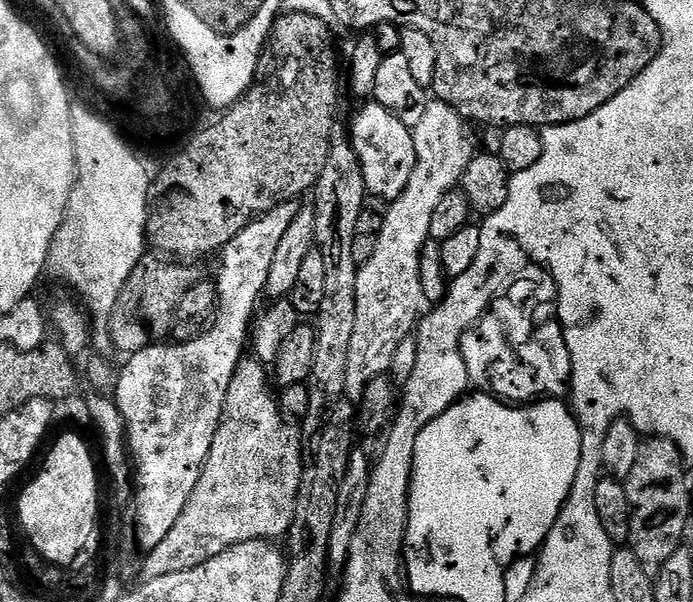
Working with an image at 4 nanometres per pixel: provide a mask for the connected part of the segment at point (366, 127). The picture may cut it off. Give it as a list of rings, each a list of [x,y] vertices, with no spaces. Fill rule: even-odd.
[[[375,102],[368,103],[352,124],[350,143],[360,159],[365,189],[371,195],[373,192],[374,195],[381,196],[384,202],[391,202],[406,190],[410,174],[414,171],[416,152],[413,129],[389,108],[383,108]]]

